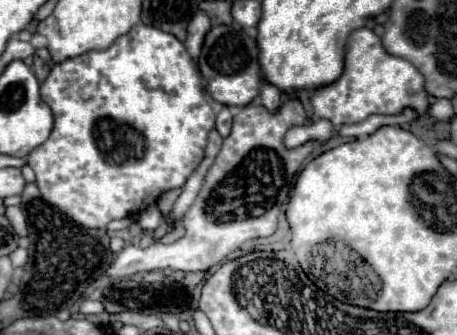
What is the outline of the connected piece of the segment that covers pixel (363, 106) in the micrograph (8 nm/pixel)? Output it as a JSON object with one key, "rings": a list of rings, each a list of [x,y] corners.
{"rings":[[[364,27],[348,37],[342,75],[332,85],[312,89],[310,105],[314,117],[326,119],[334,127],[340,127],[346,123],[360,123],[372,113],[398,115],[406,107],[412,107],[418,113],[426,113],[430,101],[428,93],[424,91],[422,73],[410,61],[386,53],[380,37]]]}

